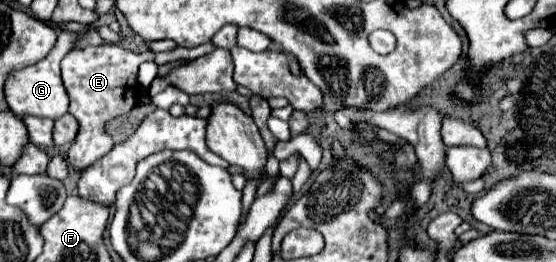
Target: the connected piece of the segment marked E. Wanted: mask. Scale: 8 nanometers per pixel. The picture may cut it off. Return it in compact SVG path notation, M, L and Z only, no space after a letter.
M104 43L98 47L72 49L62 59L62 83L70 97L68 113L72 113L80 123L78 137L74 139L74 143L68 151L68 163L74 167L74 171L82 173L92 163L96 163L96 159L102 159L114 147L114 141L106 135L104 125L106 125L106 121L110 121L118 115L124 115L132 107L138 105L138 79L136 77L138 77L140 63L154 61L158 65L164 65L170 61L194 61L198 57L209 54L212 49L216 49L212 43L194 47L194 49L178 47L178 49L166 51L166 53L152 53L152 51L134 53L134 51L128 51L118 45L110 45L110 43Z

